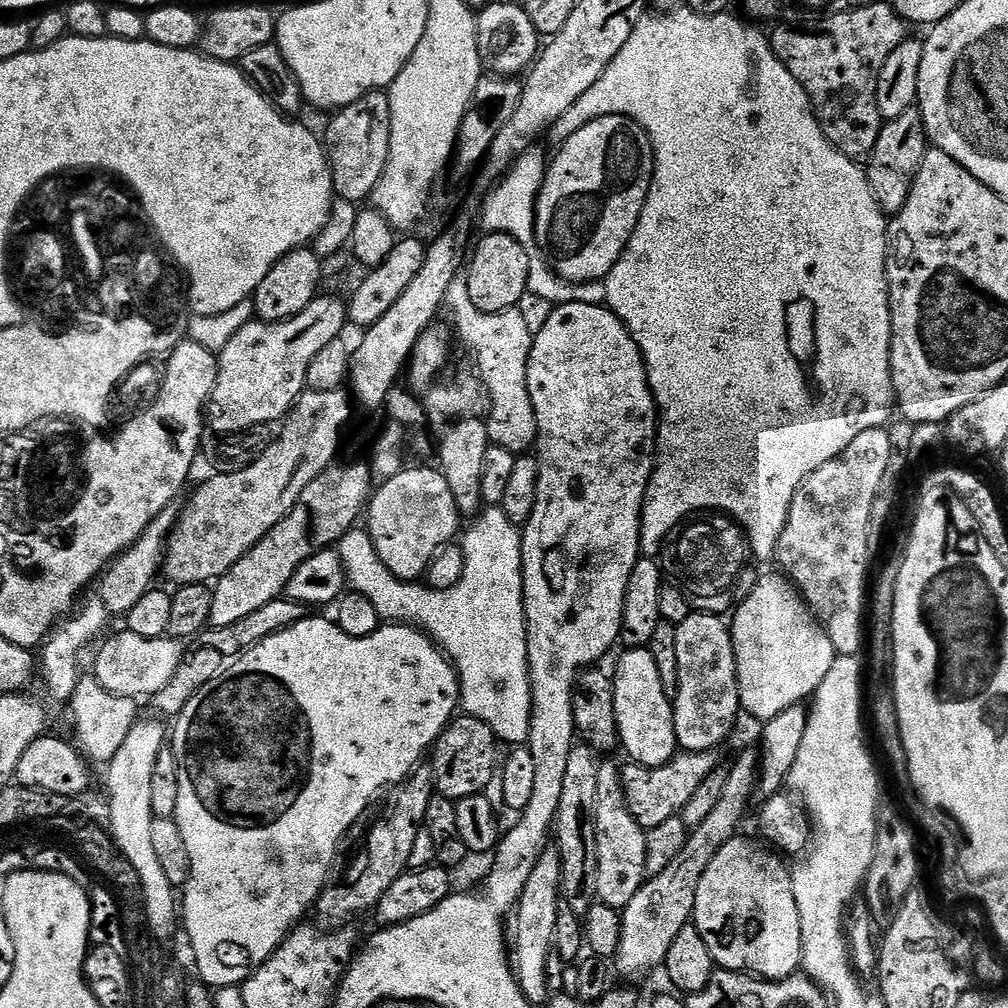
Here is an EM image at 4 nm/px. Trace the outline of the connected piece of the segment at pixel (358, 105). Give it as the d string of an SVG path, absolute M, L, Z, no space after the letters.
M387 91L367 92L345 108L333 111L328 129L322 132L322 143L328 154L332 172L332 190L339 199L357 206L363 205L378 186L386 158L390 154L390 102Z

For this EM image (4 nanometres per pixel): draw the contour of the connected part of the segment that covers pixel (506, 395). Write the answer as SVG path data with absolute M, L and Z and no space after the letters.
M462 267L454 274L453 281L450 282L449 289L446 290L444 299L444 310L452 322L450 323L453 333L456 334L463 346L470 350L474 356L476 366L482 378L481 385L492 402L490 416L486 418L488 441L493 447L510 450L519 455L527 453L536 441L537 422L532 403L530 402L530 392L528 390L528 364L530 350L533 348L533 335L523 319L523 315L517 307L507 308L506 311L489 312L478 310L470 299L469 274L467 267Z

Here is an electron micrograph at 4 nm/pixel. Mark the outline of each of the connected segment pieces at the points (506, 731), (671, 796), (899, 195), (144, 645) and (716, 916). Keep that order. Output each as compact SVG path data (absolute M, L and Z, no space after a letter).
M500 506L485 507L469 524L472 525L470 525L469 528L467 525L462 532L462 547L464 549L462 578L458 578L458 586L454 586L450 590L446 590L445 592L428 590L425 591L426 594L424 597L416 596L413 600L392 600L392 592L388 589L390 577L386 566L378 558L370 534L360 526L353 528L351 532L347 532L347 534L341 538L338 545L341 565L344 568L344 578L347 587L351 589L351 591L362 594L362 598L366 598L366 602L370 602L370 606L374 606L374 610L380 615L381 621L391 622L393 624L407 624L409 628L417 628L451 660L459 681L460 696L458 704L462 709L463 715L473 716L481 720L495 734L497 741L504 743L505 740L508 746L524 746L527 745L528 742L528 730L530 718L532 717L532 687L528 681L528 643L526 642L526 622L524 621L524 579L522 578L522 546L520 545L522 532L517 525L510 522L510 518L506 518L503 507Z
M692 750L687 754L673 756L669 764L657 768L641 768L638 764L625 763L625 768L619 769L619 784L624 792L624 802L629 814L645 830L662 826L662 822L666 822L671 816L679 816L686 802L690 802L694 790L717 767L716 754L712 750Z
M914 106L910 110L906 110L906 114L898 114L898 118L885 123L866 164L870 190L885 214L898 213L906 206L906 202L910 198L910 190L914 186L914 178L922 166L922 158L929 147L930 141L924 132L919 107Z
M121 630L101 646L96 656L94 675L110 694L139 701L140 696L151 698L158 695L165 679L178 670L184 654L185 649L179 640L164 636L142 638L139 634Z
M735 838L714 854L696 888L694 926L702 942L706 942L706 950L710 950L713 965L729 972L751 974L761 980L785 980L788 976L797 975L802 964L798 902L794 902L789 865L784 865L785 861L775 851L760 844Z

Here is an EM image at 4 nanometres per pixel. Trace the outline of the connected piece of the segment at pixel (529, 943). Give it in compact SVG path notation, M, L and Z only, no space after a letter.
M544 850L524 882L518 907L506 928L508 963L512 965L512 974L516 977L522 994L532 1006L545 1005L550 996L547 970L548 954L551 955L554 946L552 943L554 918L561 904L560 854L555 850Z

